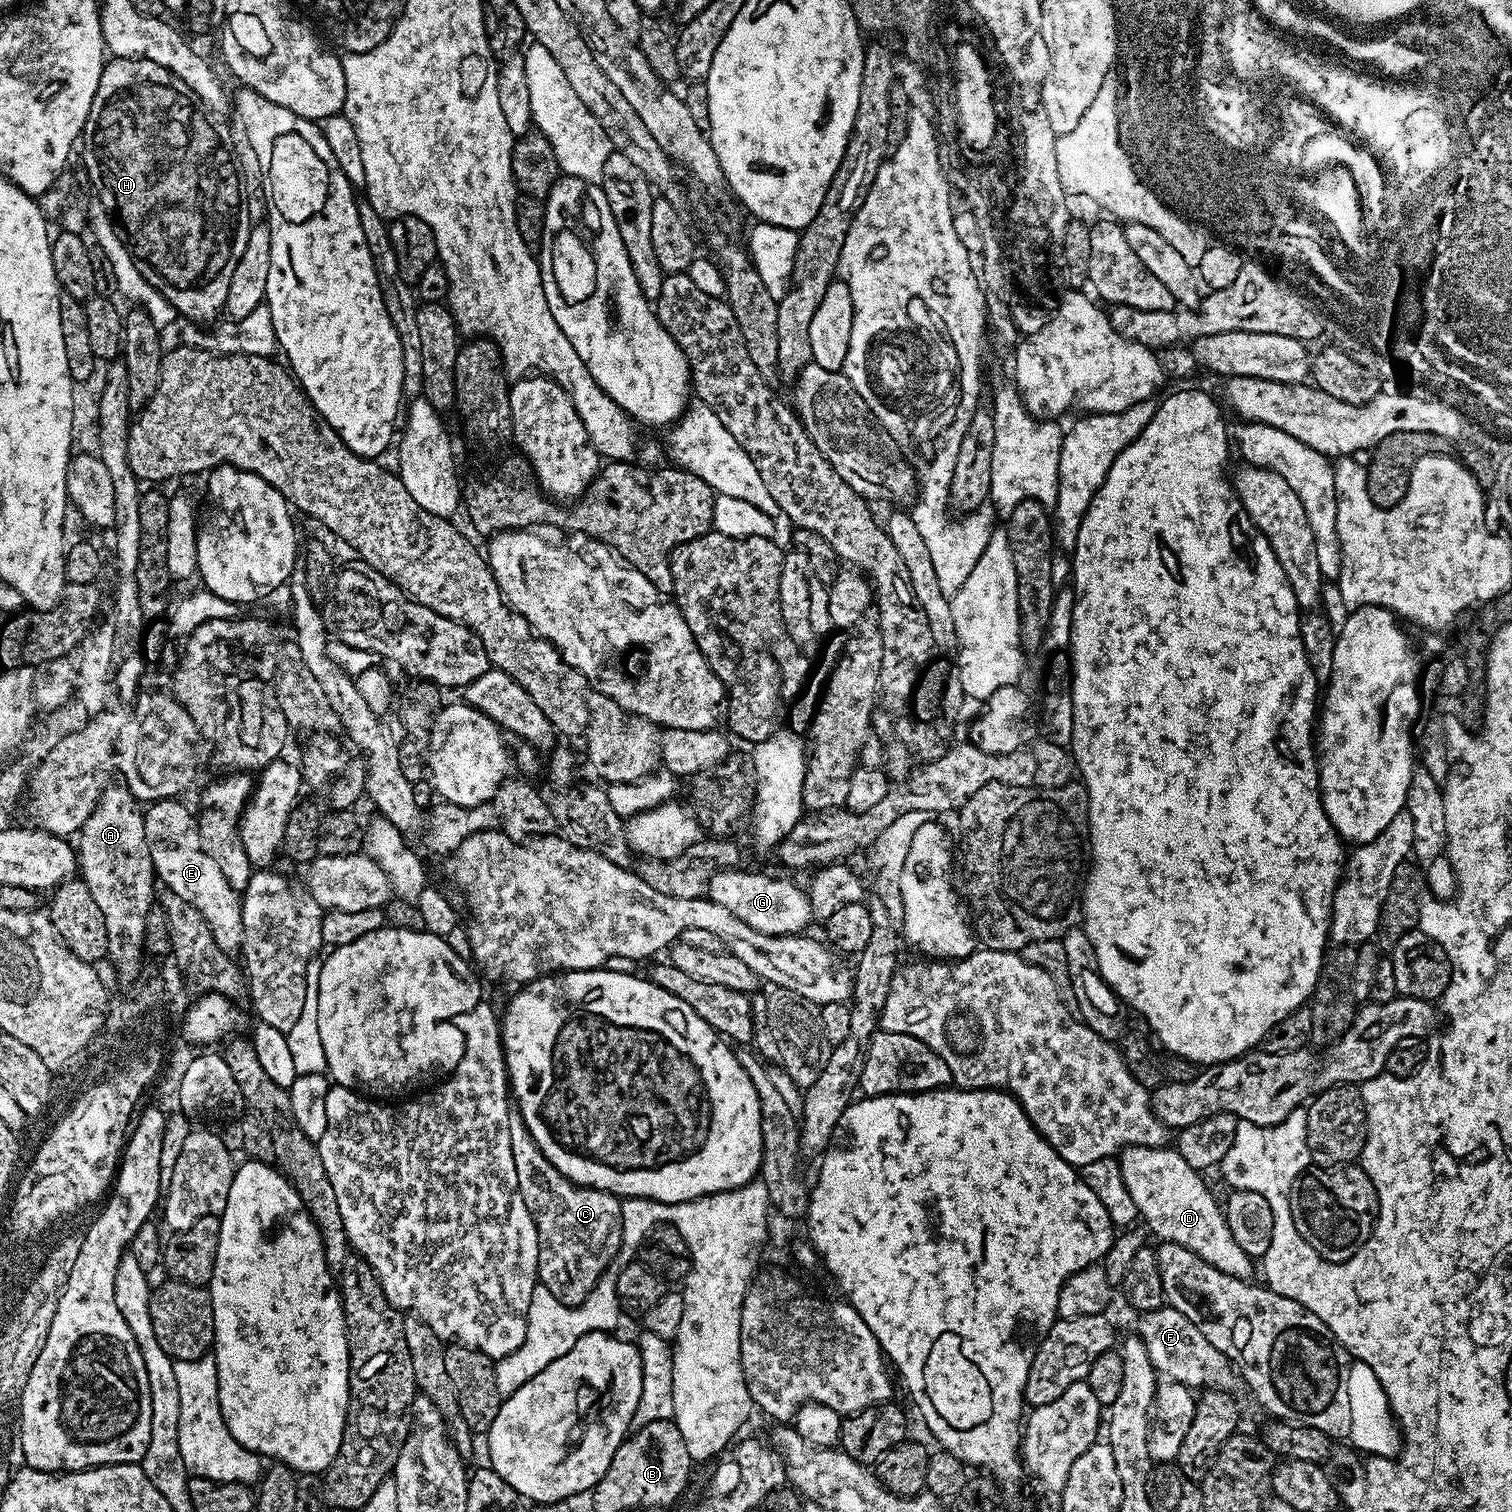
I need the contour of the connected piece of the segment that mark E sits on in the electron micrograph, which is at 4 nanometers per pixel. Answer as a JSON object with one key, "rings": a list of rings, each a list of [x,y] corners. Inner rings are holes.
{"rings":[[[173,798],[147,805],[144,825],[148,831],[148,843],[152,845],[152,865],[167,891],[178,894],[178,898],[190,902],[190,906],[202,914],[220,949],[229,954],[239,953],[242,942],[241,893],[226,880],[222,866],[206,847],[206,836],[200,833],[195,814],[180,803],[184,802]]]}

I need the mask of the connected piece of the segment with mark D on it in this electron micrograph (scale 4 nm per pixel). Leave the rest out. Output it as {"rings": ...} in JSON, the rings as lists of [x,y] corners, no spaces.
{"rings":[[[1129,1146],[1119,1153],[1118,1163],[1122,1182],[1126,1184],[1130,1198],[1134,1198],[1137,1213],[1142,1217],[1142,1220],[1145,1220],[1143,1223],[1146,1225],[1147,1231],[1153,1237],[1154,1235],[1157,1236],[1155,1238],[1157,1241],[1182,1246],[1186,1250],[1198,1254],[1198,1258],[1210,1262],[1210,1266],[1214,1266],[1239,1280],[1248,1280],[1251,1277],[1252,1264],[1254,1264],[1253,1257],[1248,1256],[1246,1250],[1242,1250],[1242,1246],[1238,1246],[1238,1242],[1234,1242],[1221,1205],[1219,1203],[1216,1205],[1211,1190],[1204,1185],[1204,1180],[1200,1177],[1203,1175],[1197,1169],[1189,1166],[1186,1158],[1182,1158],[1182,1154],[1178,1154],[1175,1147]]]}

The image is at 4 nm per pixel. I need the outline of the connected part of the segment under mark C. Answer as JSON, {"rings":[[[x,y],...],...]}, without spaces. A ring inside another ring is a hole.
{"rings":[[[515,1110],[510,1111],[510,1151],[514,1154],[514,1170],[518,1170],[522,1202],[526,1202],[526,1210],[530,1210],[538,1230],[539,1287],[559,1304],[581,1304],[620,1251],[621,1197],[597,1188],[581,1188],[567,1180],[538,1150]]]}

